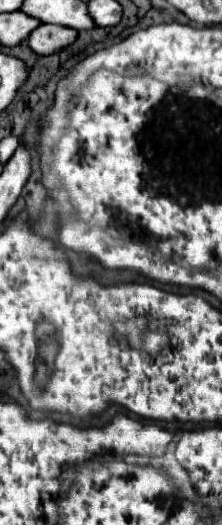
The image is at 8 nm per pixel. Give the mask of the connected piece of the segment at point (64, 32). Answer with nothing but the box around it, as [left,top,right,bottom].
[29,25,77,55]

